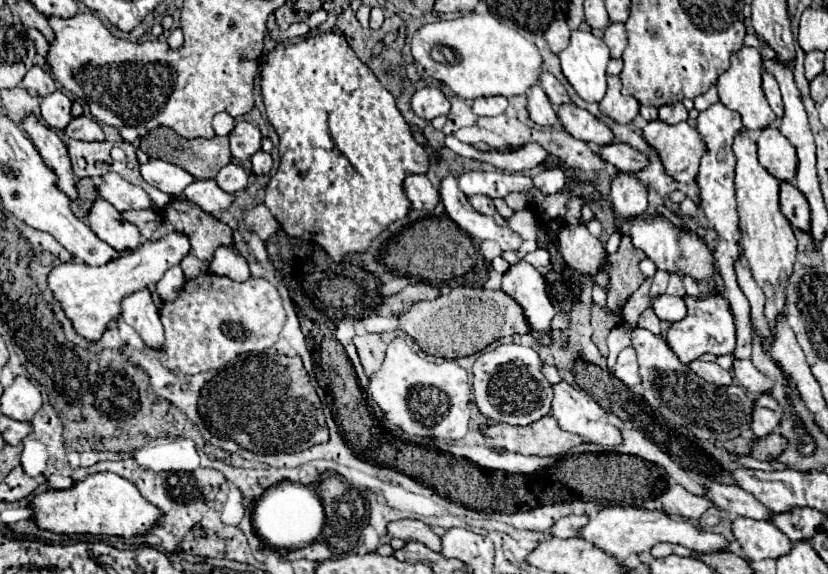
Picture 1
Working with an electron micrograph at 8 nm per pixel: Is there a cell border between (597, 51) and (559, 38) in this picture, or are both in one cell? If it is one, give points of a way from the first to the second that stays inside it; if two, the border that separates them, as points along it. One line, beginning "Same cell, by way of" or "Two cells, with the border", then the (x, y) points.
Two cells, with the border (558, 55), (559, 52), (562, 52), (569, 45), (572, 31)

